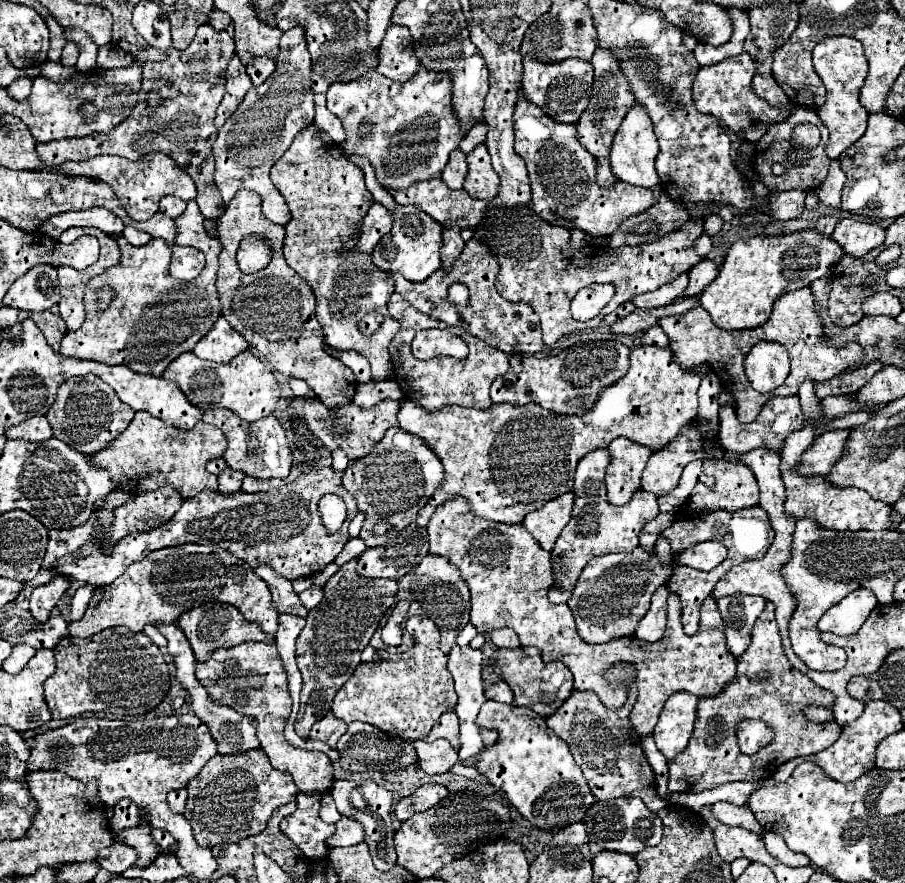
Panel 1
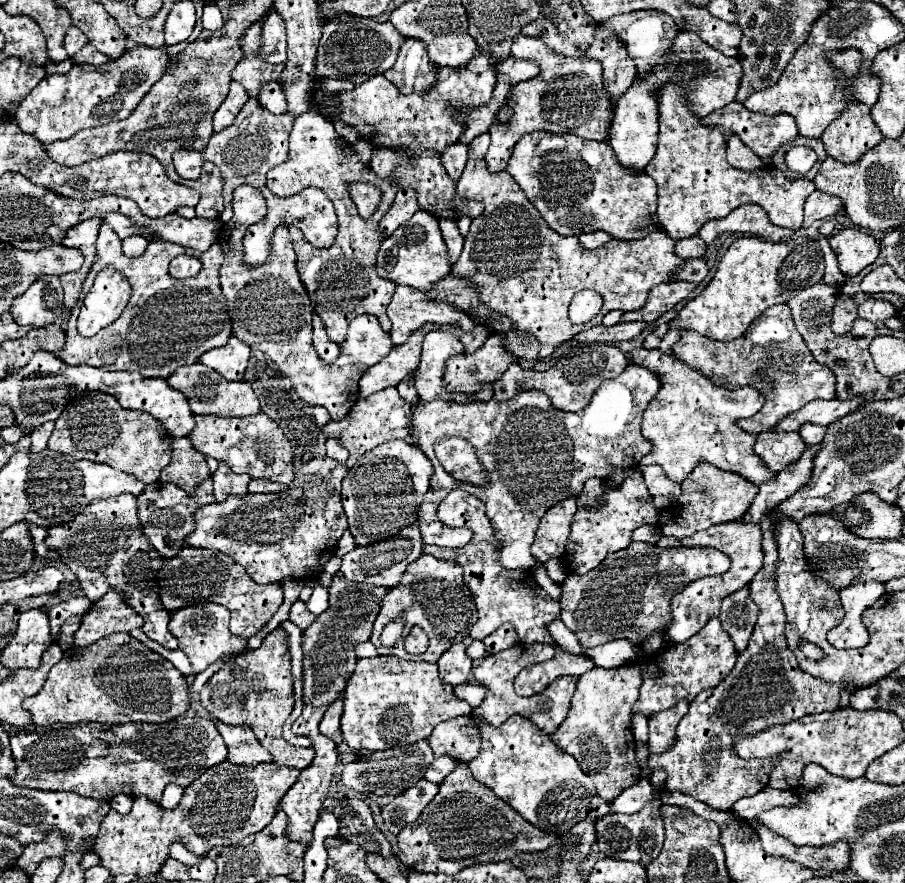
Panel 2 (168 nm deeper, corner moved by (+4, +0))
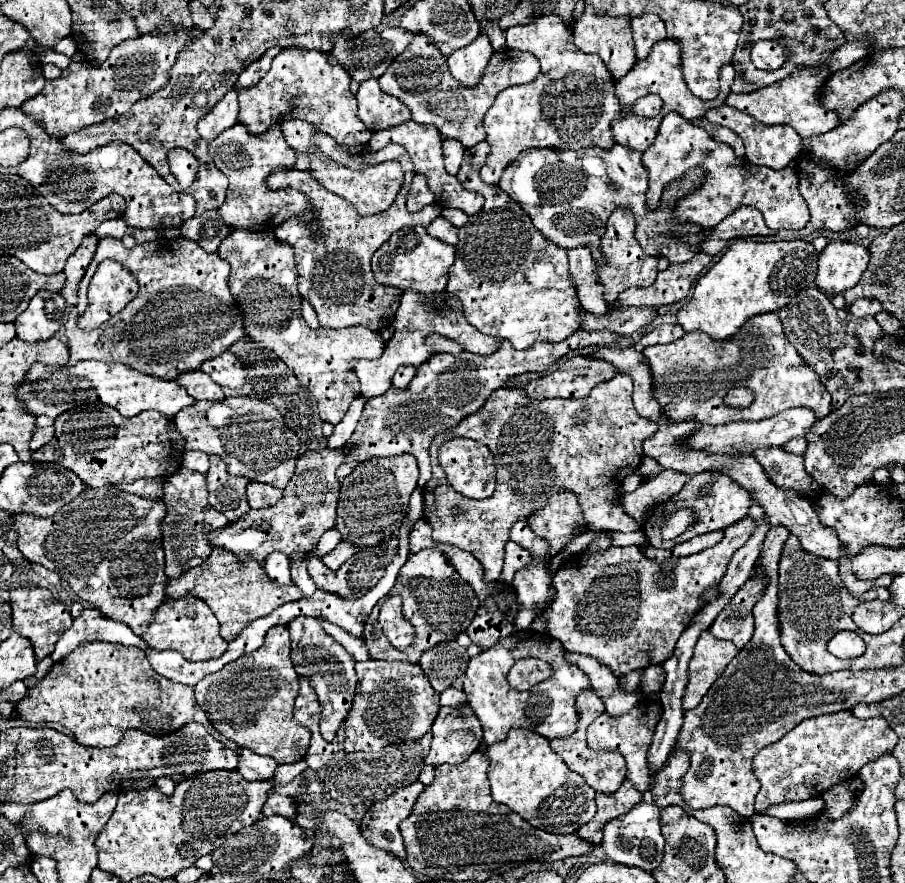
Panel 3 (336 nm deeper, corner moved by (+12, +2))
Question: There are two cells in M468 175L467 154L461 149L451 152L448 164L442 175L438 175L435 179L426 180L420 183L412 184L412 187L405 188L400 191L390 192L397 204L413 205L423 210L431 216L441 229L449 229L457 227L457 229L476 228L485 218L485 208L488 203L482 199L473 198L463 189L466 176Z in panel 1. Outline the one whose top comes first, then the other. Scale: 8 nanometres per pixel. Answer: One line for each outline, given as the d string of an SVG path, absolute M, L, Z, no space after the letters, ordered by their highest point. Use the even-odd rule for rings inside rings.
M461 149L453 150L445 170L442 171L441 180L451 190L460 190L463 189L467 175L467 154Z
M441 175L436 176L435 179L412 184L412 187L390 192L390 194L396 199L397 204L413 205L426 212L437 224L440 224L441 229L453 227L457 227L457 229L473 229L478 227L485 218L485 208L488 205L482 199L473 198L472 195L468 194L467 190L451 190L441 180Z

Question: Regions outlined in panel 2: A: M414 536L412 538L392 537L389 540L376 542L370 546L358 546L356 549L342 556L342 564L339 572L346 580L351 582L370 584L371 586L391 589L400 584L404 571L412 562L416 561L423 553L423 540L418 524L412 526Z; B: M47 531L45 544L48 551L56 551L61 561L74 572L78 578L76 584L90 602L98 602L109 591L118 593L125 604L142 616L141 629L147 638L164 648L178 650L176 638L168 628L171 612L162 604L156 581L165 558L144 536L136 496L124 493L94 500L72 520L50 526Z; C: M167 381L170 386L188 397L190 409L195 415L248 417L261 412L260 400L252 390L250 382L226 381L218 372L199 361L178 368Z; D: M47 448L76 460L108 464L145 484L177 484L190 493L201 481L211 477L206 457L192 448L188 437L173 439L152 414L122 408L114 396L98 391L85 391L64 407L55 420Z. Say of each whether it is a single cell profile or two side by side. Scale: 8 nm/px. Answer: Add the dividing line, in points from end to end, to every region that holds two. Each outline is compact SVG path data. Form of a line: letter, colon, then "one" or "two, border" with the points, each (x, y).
A: one
B: one
C: one
D: two, border (172, 438), (170, 443), (171, 457), (169, 462), (160, 471), (159, 481)

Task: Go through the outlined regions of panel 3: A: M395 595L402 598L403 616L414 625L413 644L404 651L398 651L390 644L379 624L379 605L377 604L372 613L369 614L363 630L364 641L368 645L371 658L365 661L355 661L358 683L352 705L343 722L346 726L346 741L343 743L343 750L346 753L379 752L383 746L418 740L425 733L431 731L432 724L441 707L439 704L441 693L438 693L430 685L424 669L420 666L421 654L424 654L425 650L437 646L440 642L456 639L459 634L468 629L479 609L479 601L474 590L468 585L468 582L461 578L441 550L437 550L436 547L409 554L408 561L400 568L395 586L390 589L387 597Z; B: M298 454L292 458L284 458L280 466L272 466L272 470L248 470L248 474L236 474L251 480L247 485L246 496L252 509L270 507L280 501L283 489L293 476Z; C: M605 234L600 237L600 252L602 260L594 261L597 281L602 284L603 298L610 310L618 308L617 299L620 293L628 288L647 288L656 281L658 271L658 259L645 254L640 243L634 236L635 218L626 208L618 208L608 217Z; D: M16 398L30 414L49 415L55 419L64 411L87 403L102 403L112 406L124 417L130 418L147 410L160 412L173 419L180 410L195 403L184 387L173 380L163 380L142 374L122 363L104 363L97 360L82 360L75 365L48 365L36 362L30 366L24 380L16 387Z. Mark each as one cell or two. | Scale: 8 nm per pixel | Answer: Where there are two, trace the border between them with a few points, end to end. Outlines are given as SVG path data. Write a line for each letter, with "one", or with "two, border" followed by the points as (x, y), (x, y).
A: two, border (371, 658), (401, 659), (418, 663)
B: two, border (251, 481), (264, 481), (282, 489)
C: one
D: one

